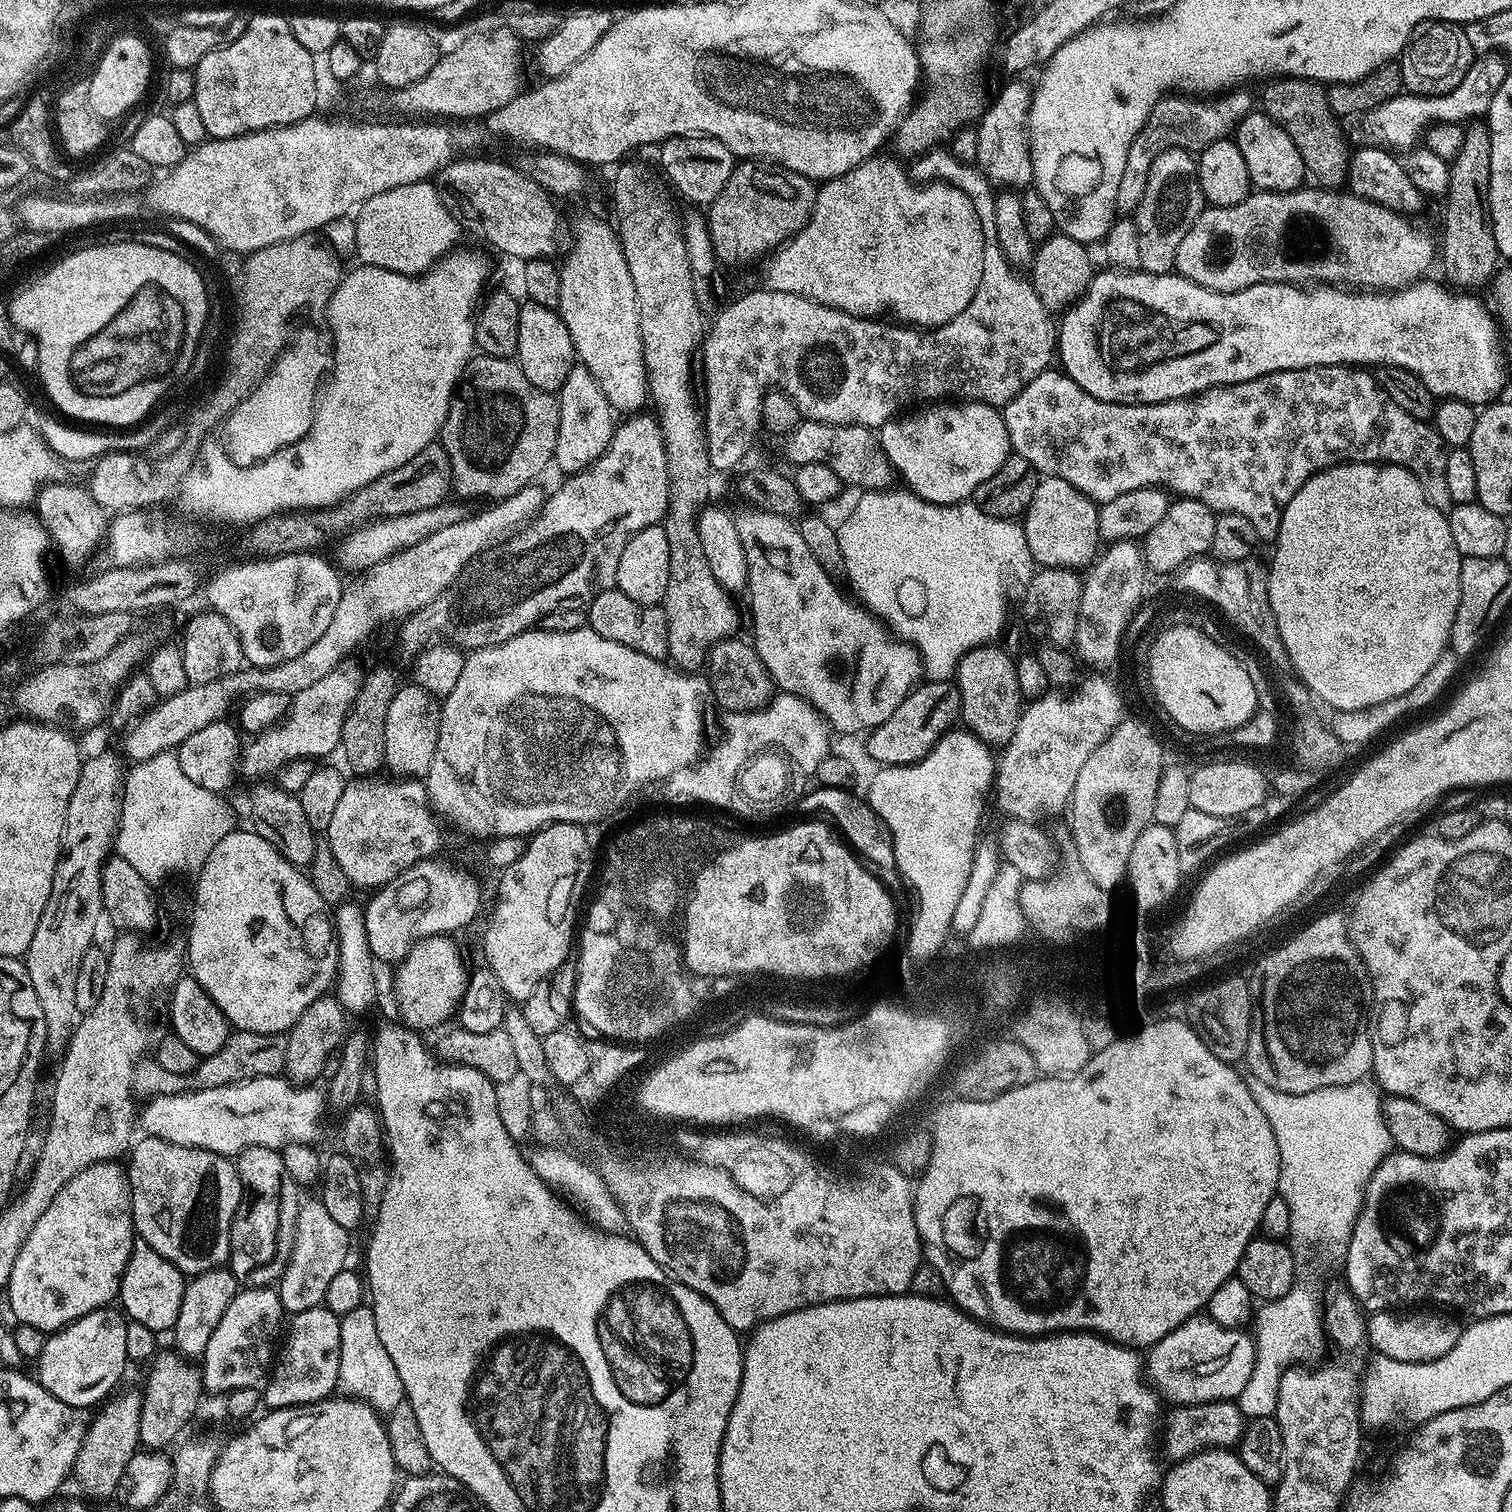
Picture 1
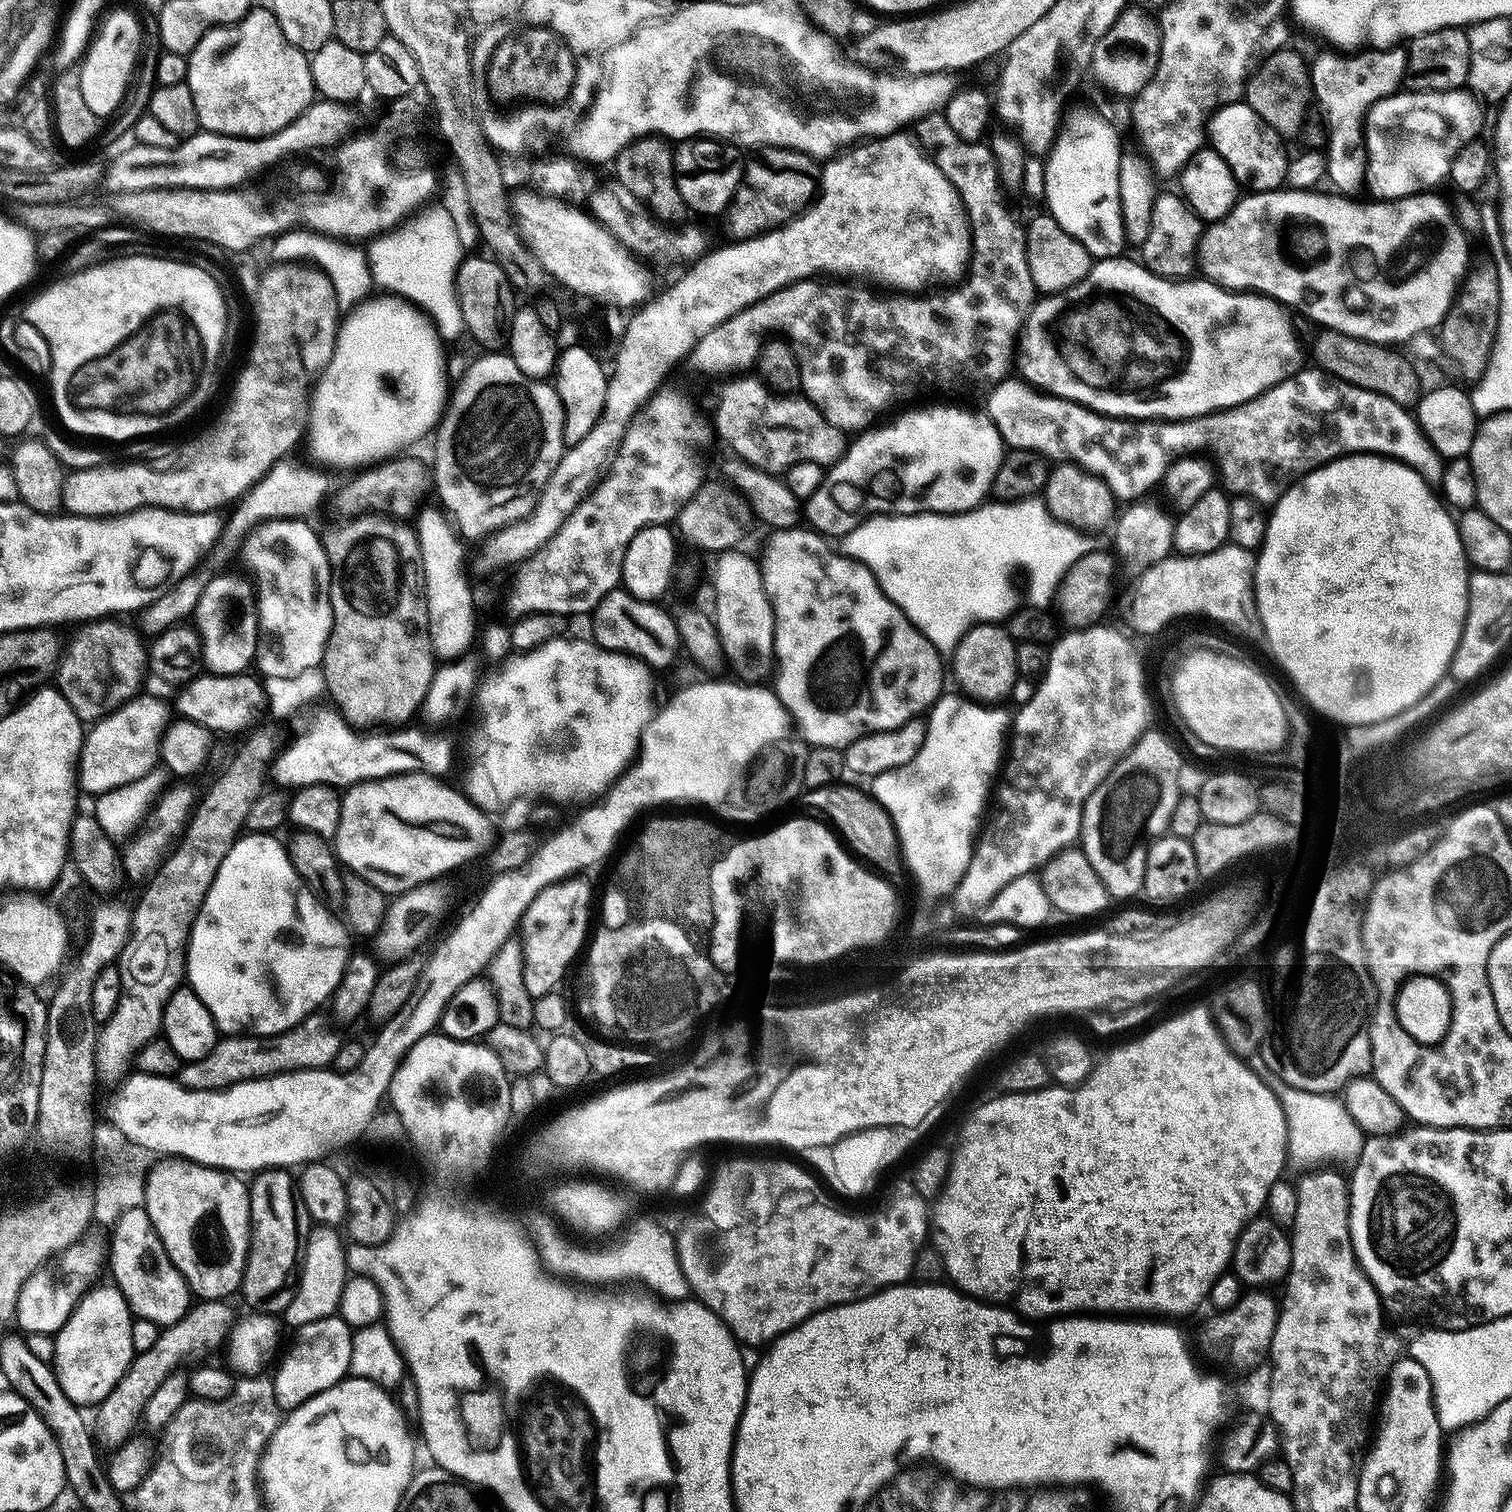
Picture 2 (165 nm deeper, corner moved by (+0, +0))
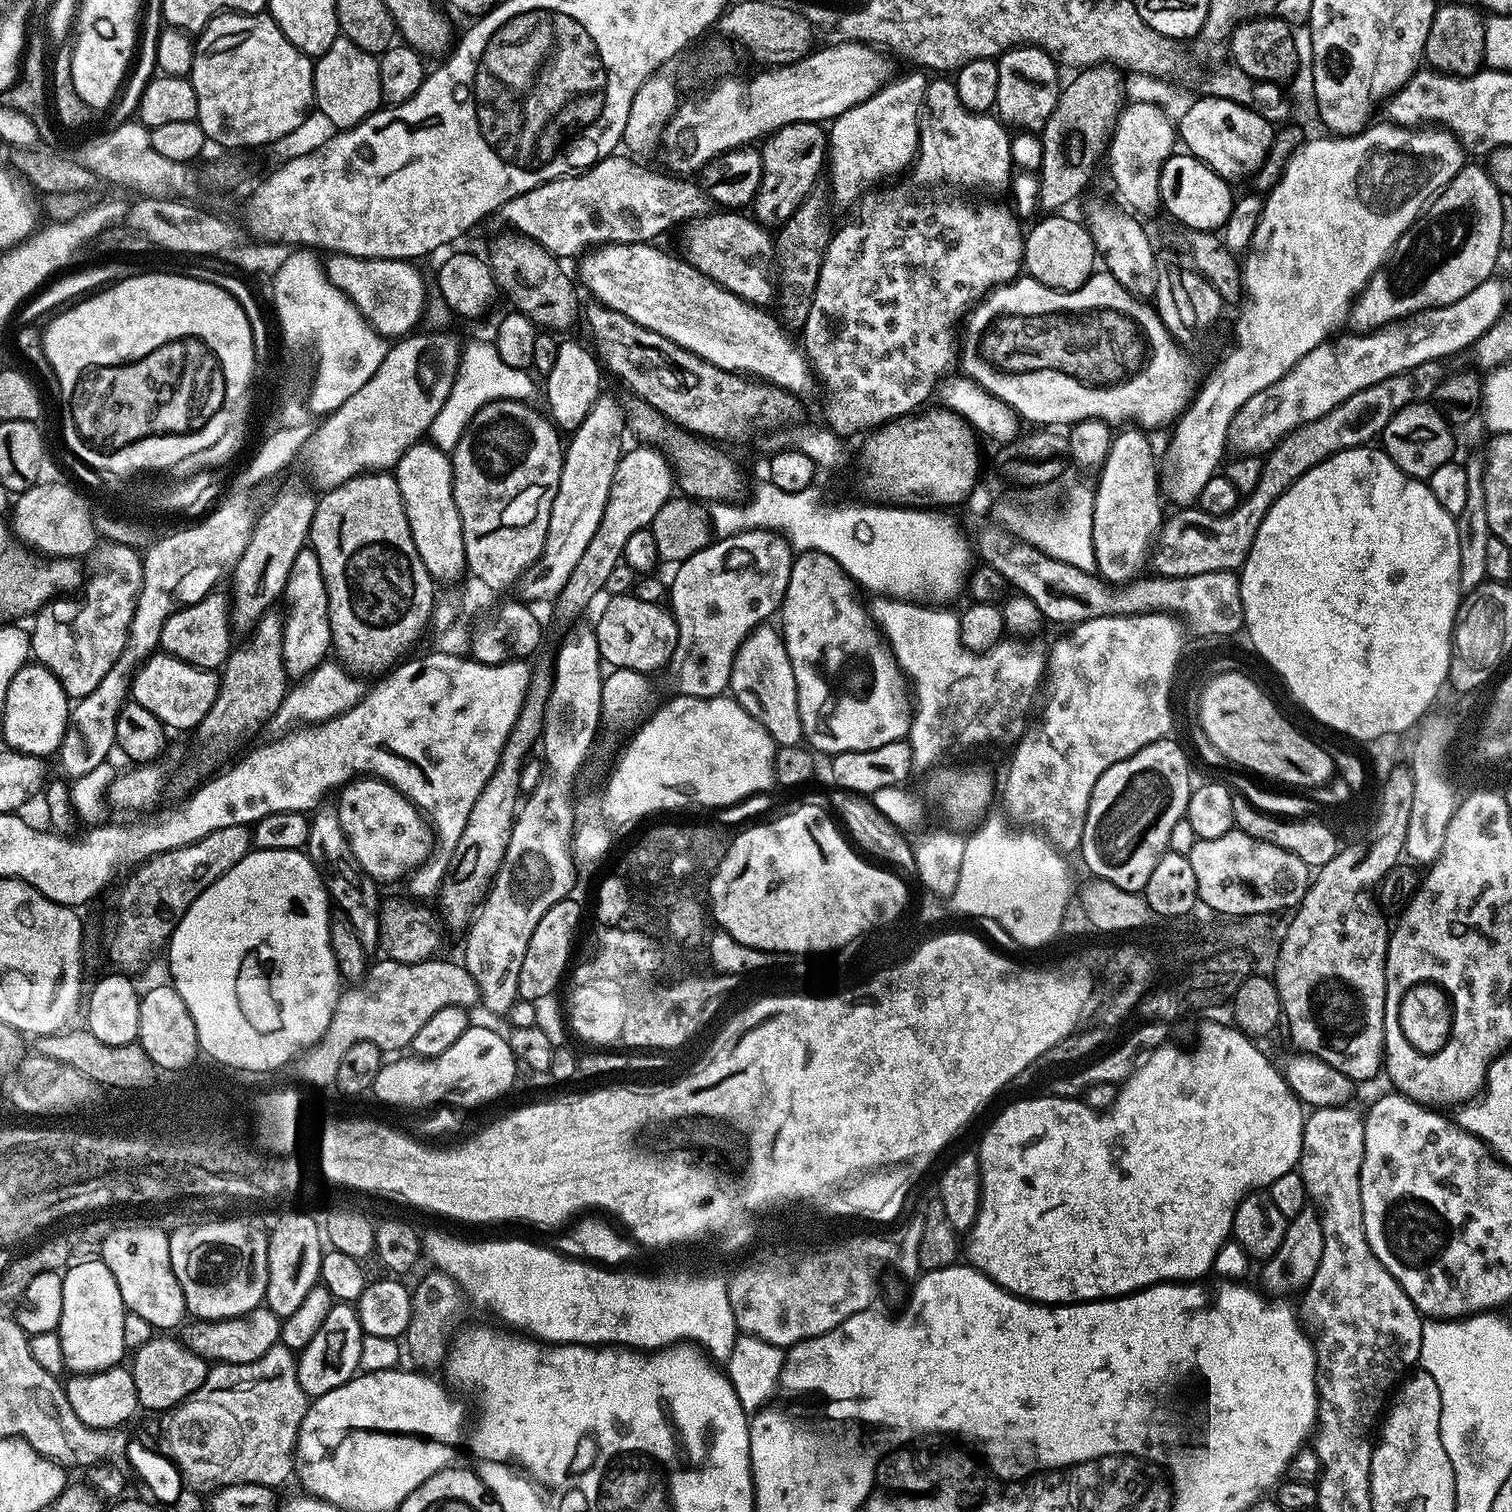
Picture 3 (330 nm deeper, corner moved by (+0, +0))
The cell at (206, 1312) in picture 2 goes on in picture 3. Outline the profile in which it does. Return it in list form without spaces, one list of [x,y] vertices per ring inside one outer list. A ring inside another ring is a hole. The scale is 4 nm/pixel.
[[[266,1306],[250,1310],[244,1316],[225,1320],[197,1320],[185,1323],[182,1343],[202,1359],[216,1364],[249,1364],[262,1358],[280,1343],[281,1317],[275,1316]]]

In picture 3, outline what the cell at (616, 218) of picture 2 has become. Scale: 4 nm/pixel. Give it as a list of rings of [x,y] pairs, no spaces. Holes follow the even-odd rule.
[[[712,210],[706,216],[697,216],[695,220],[687,221],[682,228],[684,237],[680,240],[679,251],[690,266],[718,282],[718,286],[730,290],[749,304],[768,306],[768,303],[771,305],[774,300],[774,236],[763,224],[756,223],[751,215],[743,216],[744,214],[740,210]]]

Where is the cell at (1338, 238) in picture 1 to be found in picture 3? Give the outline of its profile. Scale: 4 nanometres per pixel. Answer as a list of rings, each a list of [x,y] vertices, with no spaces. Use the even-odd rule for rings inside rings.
[[[1472,162],[1465,163],[1459,174],[1441,192],[1436,193],[1431,203],[1392,247],[1390,264],[1396,268],[1379,268],[1368,279],[1368,284],[1360,291],[1360,295],[1352,301],[1346,319],[1347,327],[1352,327],[1349,329],[1356,334],[1375,332],[1377,328],[1387,328],[1389,324],[1411,318],[1416,313],[1423,312],[1425,308],[1444,308],[1447,304],[1458,302],[1458,298],[1466,298],[1466,294],[1482,286],[1482,282],[1493,279],[1495,272],[1492,271],[1495,270],[1502,251],[1504,199],[1489,176],[1487,167],[1480,165],[1479,168]]]

